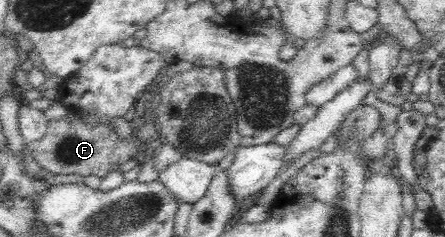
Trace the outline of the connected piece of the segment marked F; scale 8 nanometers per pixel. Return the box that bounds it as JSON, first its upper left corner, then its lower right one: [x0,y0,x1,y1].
[27,119,140,178]

